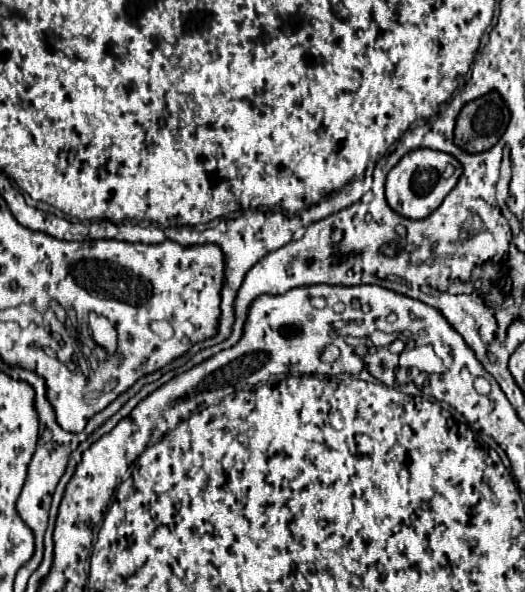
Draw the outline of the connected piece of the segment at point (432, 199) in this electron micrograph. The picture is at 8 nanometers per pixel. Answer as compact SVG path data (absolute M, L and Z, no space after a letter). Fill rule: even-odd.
M417 149L409 155L405 155L387 175L385 183L385 199L387 205L407 219L425 219L429 217L447 197L447 193L457 185L461 175L461 165L453 155L433 151L433 149ZM447 167L453 169L451 175L447 175Z

